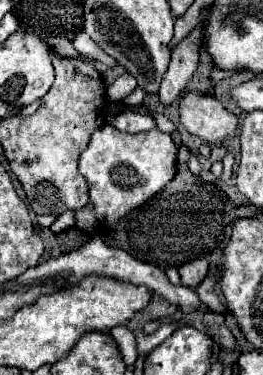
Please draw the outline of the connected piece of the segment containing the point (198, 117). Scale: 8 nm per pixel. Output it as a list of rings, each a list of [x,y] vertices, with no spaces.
[[[187,88],[179,100],[179,120],[185,130],[205,142],[227,142],[237,128],[237,116],[231,114],[213,96],[197,88]]]

